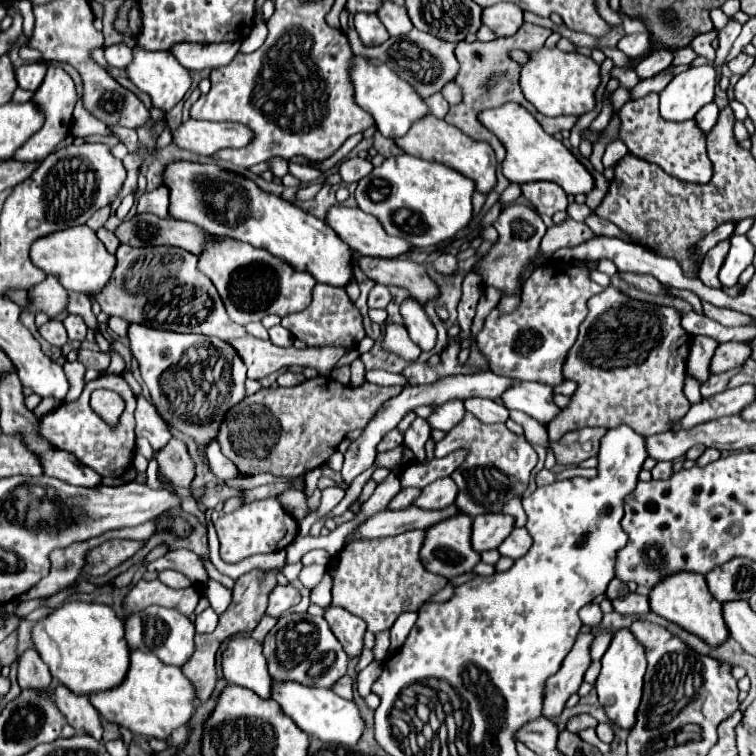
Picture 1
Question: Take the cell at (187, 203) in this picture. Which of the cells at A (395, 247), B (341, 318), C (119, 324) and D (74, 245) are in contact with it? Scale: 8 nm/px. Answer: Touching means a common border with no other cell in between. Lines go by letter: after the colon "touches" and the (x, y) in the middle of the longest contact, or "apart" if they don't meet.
A: touches (338, 236)
B: touches (331, 285)
C: apart
D: apart

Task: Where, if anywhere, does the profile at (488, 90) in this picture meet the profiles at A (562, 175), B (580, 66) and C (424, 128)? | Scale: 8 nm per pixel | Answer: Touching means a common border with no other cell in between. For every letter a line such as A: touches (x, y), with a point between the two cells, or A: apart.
A: touches (520, 105)
B: touches (534, 105)
C: touches (462, 131)

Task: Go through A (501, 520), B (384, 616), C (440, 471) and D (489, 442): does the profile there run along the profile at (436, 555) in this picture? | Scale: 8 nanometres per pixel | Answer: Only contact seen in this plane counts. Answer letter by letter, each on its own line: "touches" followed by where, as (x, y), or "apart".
A: touches (471, 538)
B: touches (425, 565)
C: apart
D: touches (467, 514)

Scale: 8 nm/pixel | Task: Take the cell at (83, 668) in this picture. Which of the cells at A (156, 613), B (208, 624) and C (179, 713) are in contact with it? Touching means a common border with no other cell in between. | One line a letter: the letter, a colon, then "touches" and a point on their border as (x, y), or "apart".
A: touches (124, 636)
B: apart
C: touches (121, 683)

